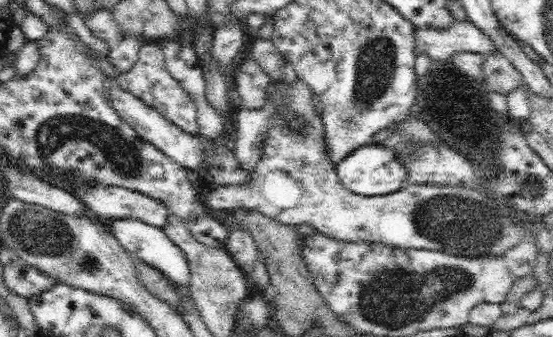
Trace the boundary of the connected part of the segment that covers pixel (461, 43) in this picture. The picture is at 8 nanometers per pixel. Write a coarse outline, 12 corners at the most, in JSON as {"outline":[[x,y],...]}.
{"outline":[[475,24],[415,28],[415,54],[497,53]]}

